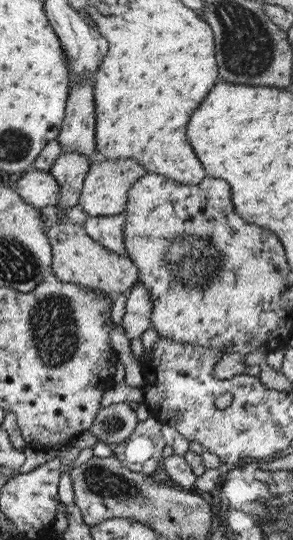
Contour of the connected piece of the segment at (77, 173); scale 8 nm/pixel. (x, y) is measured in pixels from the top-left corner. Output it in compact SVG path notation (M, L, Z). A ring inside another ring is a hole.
M60 153L52 163L49 174L58 185L58 202L60 210L70 209L78 203L84 176L90 167L90 161L82 153Z

